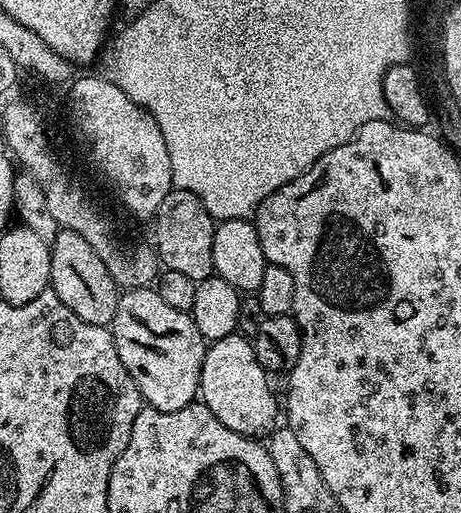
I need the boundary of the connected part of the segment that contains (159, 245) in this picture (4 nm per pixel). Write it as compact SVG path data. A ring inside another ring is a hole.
M170 190L168 197L160 201L160 209L154 214L152 226L152 246L159 264L165 270L184 273L184 277L192 277L196 284L214 274L212 237L216 220L210 216L208 209L204 209L200 197L196 197L191 191Z

